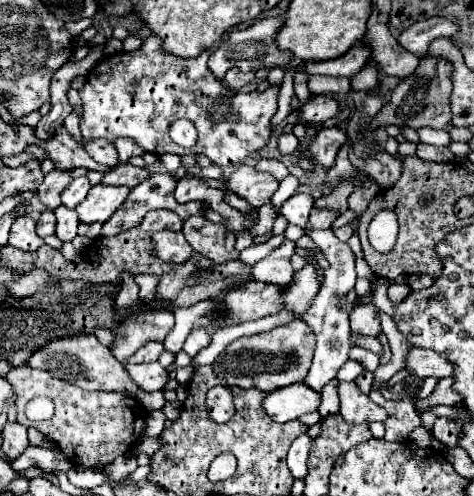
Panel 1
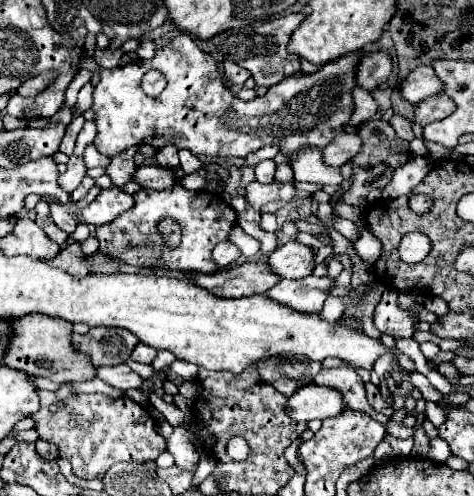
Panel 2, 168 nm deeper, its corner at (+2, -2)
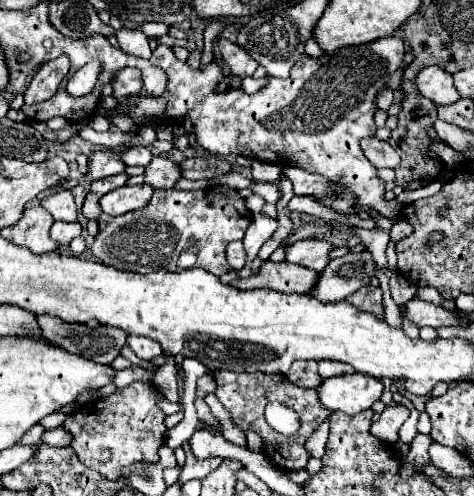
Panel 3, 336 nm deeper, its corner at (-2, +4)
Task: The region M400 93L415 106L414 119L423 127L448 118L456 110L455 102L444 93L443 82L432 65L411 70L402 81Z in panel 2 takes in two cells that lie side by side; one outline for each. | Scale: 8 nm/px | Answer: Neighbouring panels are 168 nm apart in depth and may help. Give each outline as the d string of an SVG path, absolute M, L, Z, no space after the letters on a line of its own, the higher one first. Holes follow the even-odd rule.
M421 65L404 78L400 93L409 103L416 105L423 100L440 96L440 93L444 93L444 85L432 65Z
M445 93L423 100L423 102L419 102L414 106L414 119L417 124L421 124L423 127L432 124L432 122L448 118L456 110L455 102Z

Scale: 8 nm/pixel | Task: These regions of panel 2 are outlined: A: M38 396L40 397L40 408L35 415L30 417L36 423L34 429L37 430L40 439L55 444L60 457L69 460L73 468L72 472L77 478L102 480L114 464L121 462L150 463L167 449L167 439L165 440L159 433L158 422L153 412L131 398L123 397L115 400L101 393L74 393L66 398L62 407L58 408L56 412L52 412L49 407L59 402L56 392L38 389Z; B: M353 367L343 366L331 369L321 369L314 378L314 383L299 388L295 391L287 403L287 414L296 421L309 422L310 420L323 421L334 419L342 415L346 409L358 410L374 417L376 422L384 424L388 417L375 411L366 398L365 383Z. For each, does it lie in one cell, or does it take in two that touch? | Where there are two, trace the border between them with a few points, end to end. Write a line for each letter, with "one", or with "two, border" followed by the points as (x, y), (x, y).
A: one
B: two, border (314, 383), (337, 388), (342, 393), (348, 408)

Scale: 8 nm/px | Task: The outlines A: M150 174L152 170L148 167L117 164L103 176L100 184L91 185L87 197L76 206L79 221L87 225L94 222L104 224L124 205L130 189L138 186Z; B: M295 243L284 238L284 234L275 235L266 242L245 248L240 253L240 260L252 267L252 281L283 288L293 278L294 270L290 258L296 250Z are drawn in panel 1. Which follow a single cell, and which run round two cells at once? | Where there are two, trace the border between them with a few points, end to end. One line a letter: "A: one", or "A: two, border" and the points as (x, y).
A: two, border (101, 183), (125, 185), (130, 188)
B: two, border (286, 239), (259, 259), (252, 267)

